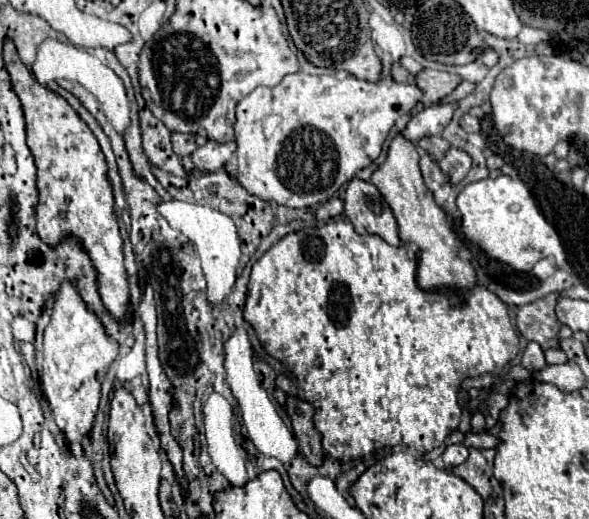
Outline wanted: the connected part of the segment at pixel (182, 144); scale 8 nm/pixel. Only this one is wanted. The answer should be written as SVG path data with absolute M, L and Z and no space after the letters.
M172 133L172 147L174 147L176 155L188 157L196 149L194 135L192 133Z

